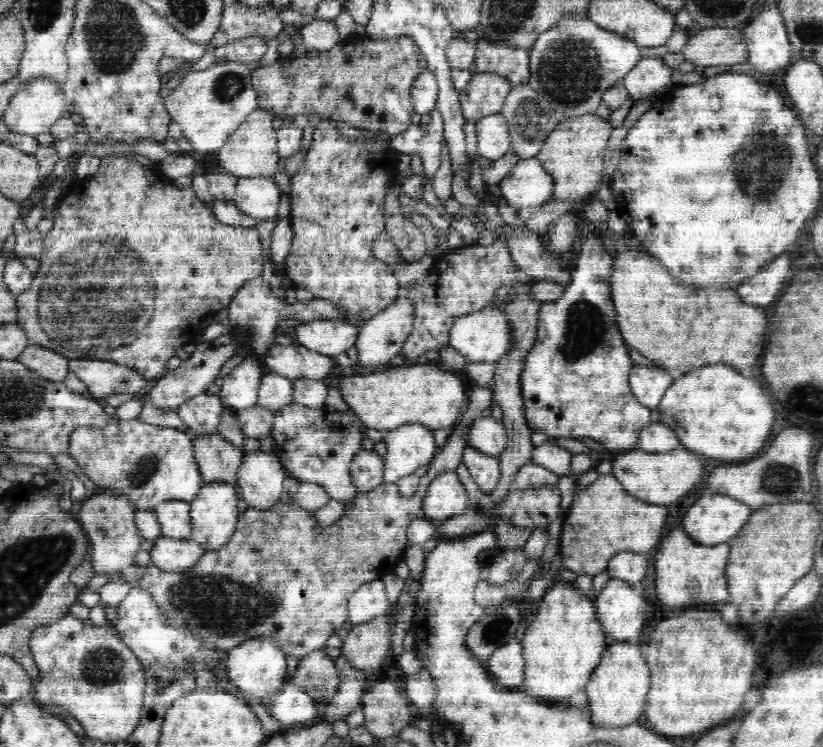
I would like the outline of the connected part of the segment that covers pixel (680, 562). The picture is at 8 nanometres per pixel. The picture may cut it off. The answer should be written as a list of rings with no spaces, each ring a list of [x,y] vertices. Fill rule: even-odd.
[[[682,528],[672,530],[660,544],[658,556],[654,559],[656,571],[657,598],[668,606],[692,606],[704,602],[728,602],[724,570],[728,564],[730,545],[728,543],[702,546],[696,544]]]

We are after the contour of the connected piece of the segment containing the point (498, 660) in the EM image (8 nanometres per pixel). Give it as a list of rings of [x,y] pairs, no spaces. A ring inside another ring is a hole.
[[[515,636],[498,648],[485,667],[497,687],[521,686],[525,668],[521,639]]]

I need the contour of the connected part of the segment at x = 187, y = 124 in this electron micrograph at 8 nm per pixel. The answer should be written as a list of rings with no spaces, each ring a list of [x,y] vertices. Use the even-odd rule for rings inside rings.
[[[223,61],[214,63],[206,70],[195,71],[190,68],[185,69],[186,75],[181,80],[179,85],[165,94],[163,104],[166,107],[167,113],[180,125],[183,136],[185,136],[193,150],[199,153],[210,153],[219,151],[224,146],[227,138],[242,124],[248,115],[259,108],[258,95],[251,83],[252,70],[248,66],[231,62]]]

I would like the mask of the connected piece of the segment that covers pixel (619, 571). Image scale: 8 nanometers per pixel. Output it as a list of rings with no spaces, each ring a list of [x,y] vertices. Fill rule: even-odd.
[[[618,552],[610,558],[606,571],[612,579],[622,579],[636,584],[644,580],[648,572],[648,559],[643,553]]]

